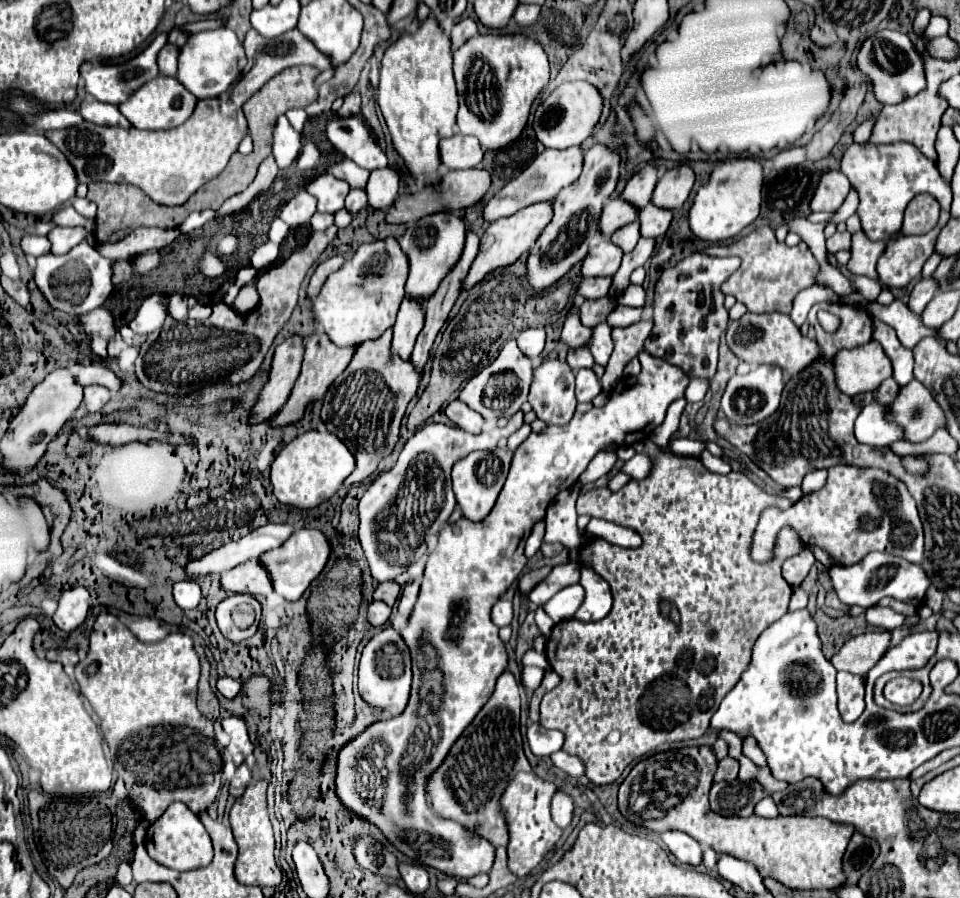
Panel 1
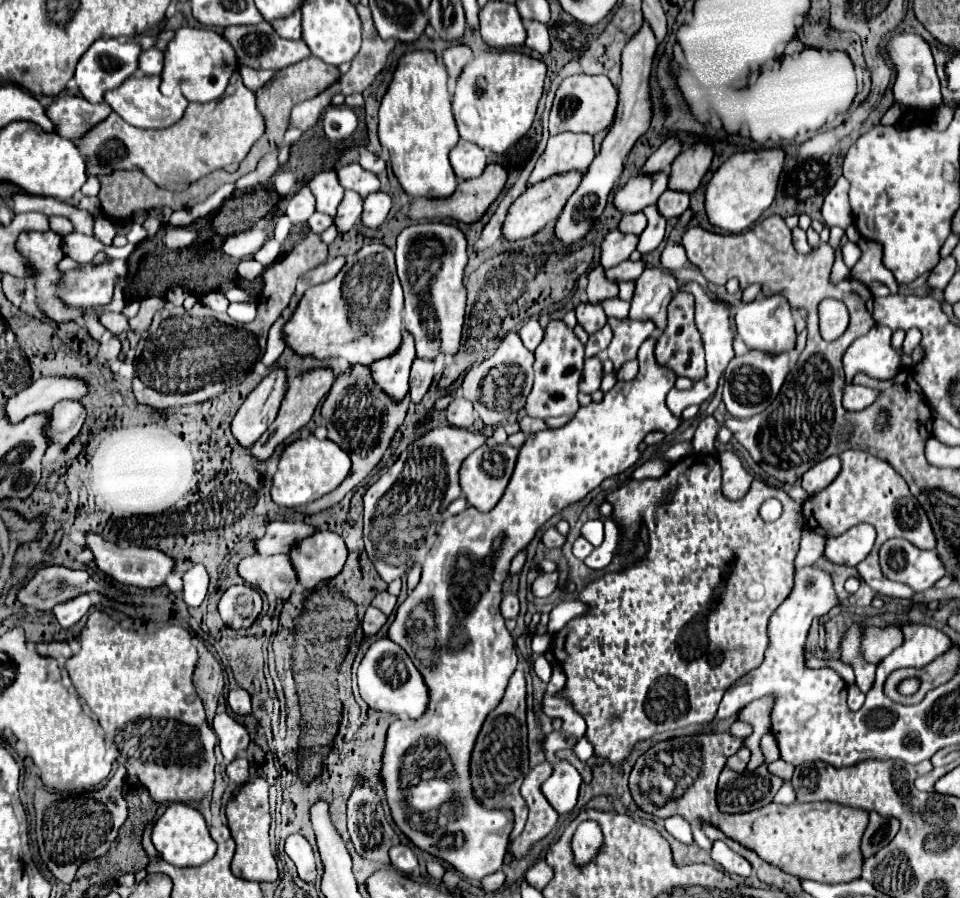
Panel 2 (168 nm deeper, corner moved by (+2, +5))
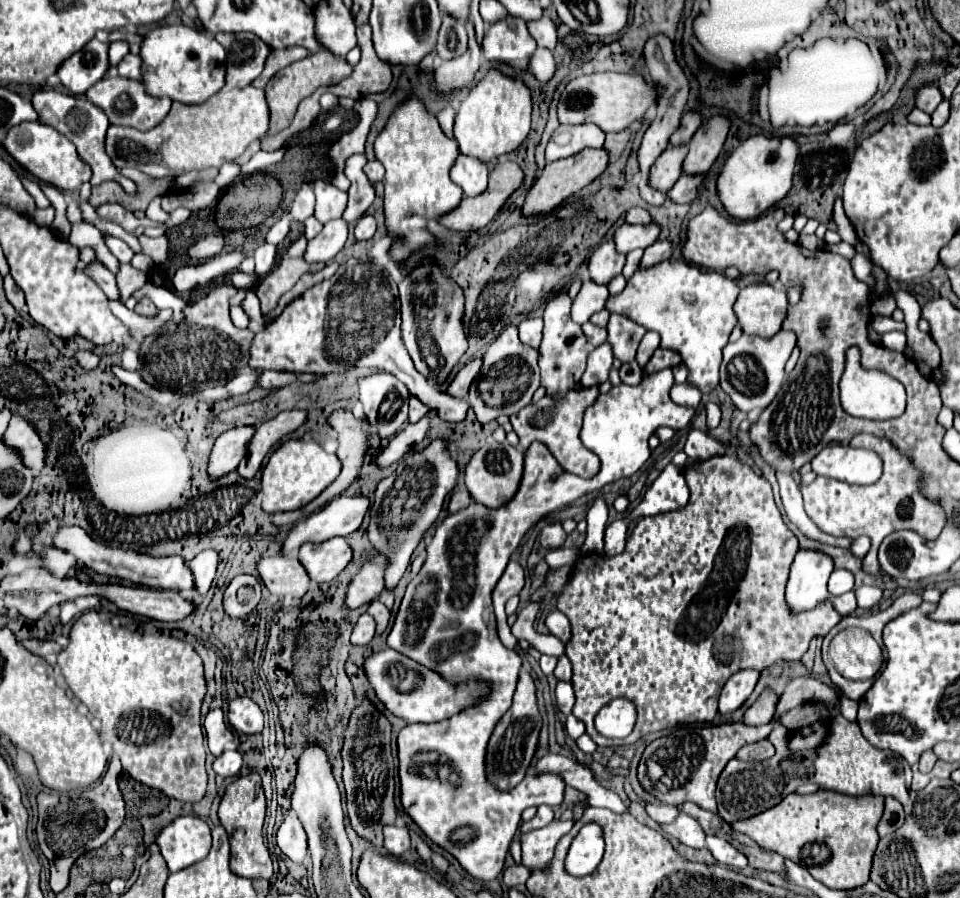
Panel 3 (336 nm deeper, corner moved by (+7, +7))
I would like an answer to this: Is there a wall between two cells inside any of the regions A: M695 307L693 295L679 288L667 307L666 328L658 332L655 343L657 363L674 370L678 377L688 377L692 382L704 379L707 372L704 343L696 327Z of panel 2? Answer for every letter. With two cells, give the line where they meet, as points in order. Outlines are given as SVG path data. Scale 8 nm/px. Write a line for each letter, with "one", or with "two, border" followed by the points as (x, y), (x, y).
A: one

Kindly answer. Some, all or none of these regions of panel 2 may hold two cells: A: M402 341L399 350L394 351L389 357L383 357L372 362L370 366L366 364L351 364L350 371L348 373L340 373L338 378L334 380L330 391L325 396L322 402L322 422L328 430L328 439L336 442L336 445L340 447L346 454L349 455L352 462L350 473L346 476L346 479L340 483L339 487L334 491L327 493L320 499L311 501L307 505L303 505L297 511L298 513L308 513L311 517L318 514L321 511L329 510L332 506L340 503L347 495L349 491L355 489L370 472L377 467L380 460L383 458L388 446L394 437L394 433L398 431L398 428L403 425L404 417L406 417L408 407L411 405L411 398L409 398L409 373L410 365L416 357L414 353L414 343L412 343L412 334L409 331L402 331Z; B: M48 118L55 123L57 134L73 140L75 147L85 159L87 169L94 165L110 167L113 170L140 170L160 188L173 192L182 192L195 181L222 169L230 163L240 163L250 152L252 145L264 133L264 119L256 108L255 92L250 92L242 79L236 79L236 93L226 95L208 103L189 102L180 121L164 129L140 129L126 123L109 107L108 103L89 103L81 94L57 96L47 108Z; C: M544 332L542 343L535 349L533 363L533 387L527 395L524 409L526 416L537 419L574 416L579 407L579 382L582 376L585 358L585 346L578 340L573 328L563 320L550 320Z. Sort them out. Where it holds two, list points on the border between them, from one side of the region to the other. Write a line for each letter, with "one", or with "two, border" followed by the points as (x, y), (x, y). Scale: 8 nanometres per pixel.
A: two, border (369, 366), (372, 380), (391, 398), (397, 400), (408, 394)
B: two, border (113, 112), (96, 122), (81, 136), (73, 140)
C: one

